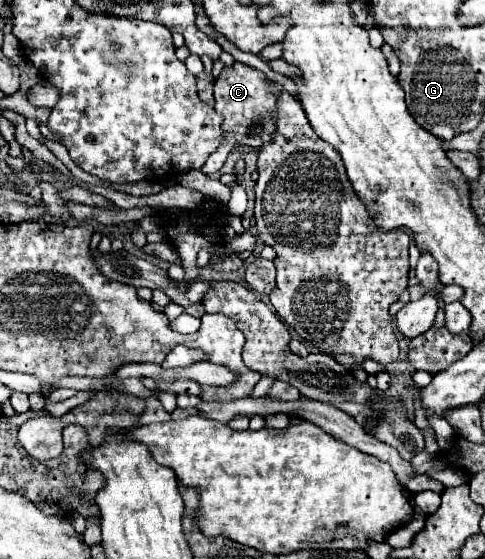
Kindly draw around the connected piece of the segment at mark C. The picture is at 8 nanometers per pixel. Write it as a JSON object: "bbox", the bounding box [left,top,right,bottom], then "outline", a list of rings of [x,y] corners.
{"bbox":[201,62,275,174],"outline":[[[235,62],[233,66],[225,66],[221,70],[221,74],[215,80],[215,110],[225,120],[223,122],[225,142],[219,146],[219,150],[215,154],[209,156],[209,160],[201,168],[203,174],[217,172],[223,166],[225,158],[229,156],[229,152],[235,144],[259,150],[267,142],[271,142],[271,138],[275,134],[275,118],[271,118],[271,110],[275,110],[275,92],[271,88],[269,78],[251,66]]]}

